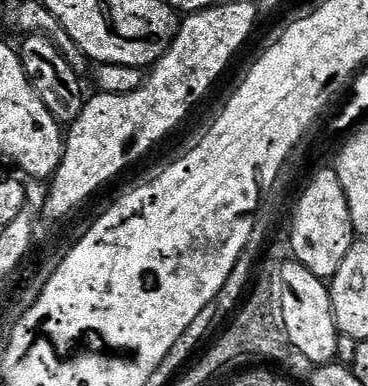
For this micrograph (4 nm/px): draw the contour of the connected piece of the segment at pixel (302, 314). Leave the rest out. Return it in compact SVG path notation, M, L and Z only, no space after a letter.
M291 258L288 261L288 264L284 263L281 267L281 296L284 305L285 330L293 346L297 346L297 350L301 350L301 354L307 359L308 365L330 364L338 357L335 355L339 352L339 340L341 341L341 333L335 323L335 307L331 305L331 289L298 260Z

